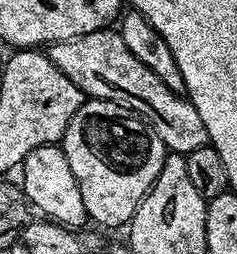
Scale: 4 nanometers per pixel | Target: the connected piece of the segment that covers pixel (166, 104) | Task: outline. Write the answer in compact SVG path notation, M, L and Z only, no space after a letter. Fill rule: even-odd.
M115 29L95 30L65 42L51 43L46 53L58 69L70 76L81 95L117 102L133 114L139 114L171 153L187 156L194 148L209 145L202 116L198 116L194 104L184 94L170 92L170 88L166 88L166 84L162 84L162 80L126 48L126 40L122 40Z

